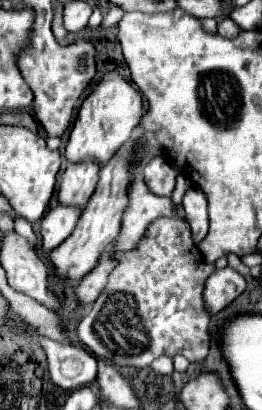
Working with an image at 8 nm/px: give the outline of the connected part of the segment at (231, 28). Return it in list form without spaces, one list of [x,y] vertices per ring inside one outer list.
[[[223,18],[223,20],[219,22],[217,32],[219,32],[223,38],[235,38],[235,36],[239,36],[241,28],[239,28],[231,18]]]

